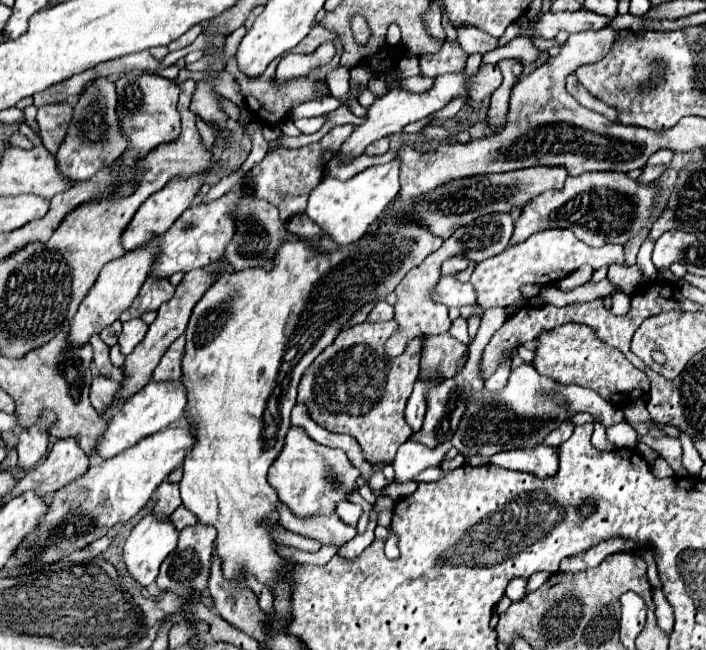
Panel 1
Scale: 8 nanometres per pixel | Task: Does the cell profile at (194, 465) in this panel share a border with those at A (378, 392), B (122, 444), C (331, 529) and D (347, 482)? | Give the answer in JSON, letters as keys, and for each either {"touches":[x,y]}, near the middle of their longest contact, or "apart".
{"A":{"touches":[313,361]},"B":{"touches":[186,397]},"C":{"touches":[276,512]},"D":{"touches":[272,463]}}

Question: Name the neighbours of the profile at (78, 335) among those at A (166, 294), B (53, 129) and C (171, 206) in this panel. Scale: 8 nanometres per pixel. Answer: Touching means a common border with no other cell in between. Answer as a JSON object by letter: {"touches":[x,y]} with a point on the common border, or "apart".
{"A":{"touches":[135,297]},"B":"apart","C":{"touches":[144,246]}}

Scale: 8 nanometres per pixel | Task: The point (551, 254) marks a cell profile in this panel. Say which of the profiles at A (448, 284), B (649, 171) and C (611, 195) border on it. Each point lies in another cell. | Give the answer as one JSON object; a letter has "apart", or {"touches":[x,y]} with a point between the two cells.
{"A":{"touches":[474,290]},"B":"apart","C":{"touches":[572,233]}}

